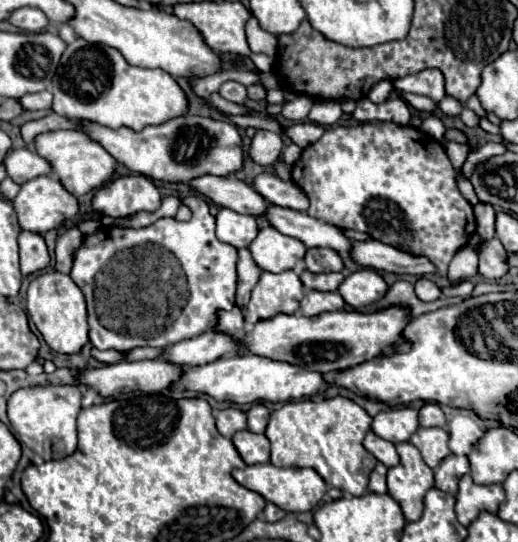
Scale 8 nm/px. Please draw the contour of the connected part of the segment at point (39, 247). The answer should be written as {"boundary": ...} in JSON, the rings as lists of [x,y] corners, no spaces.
{"boundary":[[[22,231],[18,237],[20,245],[20,269],[22,275],[30,275],[50,263],[50,255],[46,249],[46,243],[40,233],[28,233]]]}

